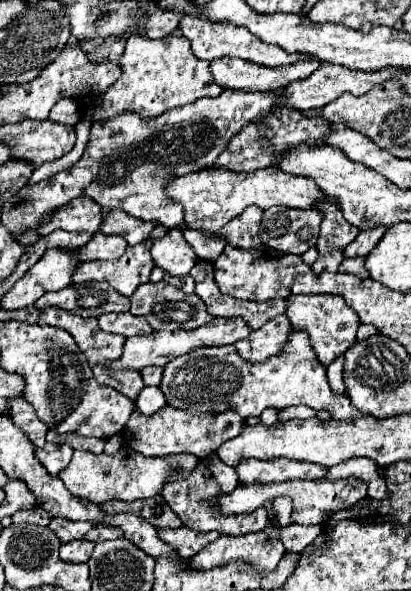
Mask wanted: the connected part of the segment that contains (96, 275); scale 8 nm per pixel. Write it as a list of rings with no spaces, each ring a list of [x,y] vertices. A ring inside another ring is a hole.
[[[157,225],[153,235],[135,247],[127,247],[117,261],[87,261],[81,263],[73,275],[73,283],[107,281],[121,295],[131,295],[141,283],[149,281],[153,269],[151,245],[155,239],[165,237],[169,229]]]

